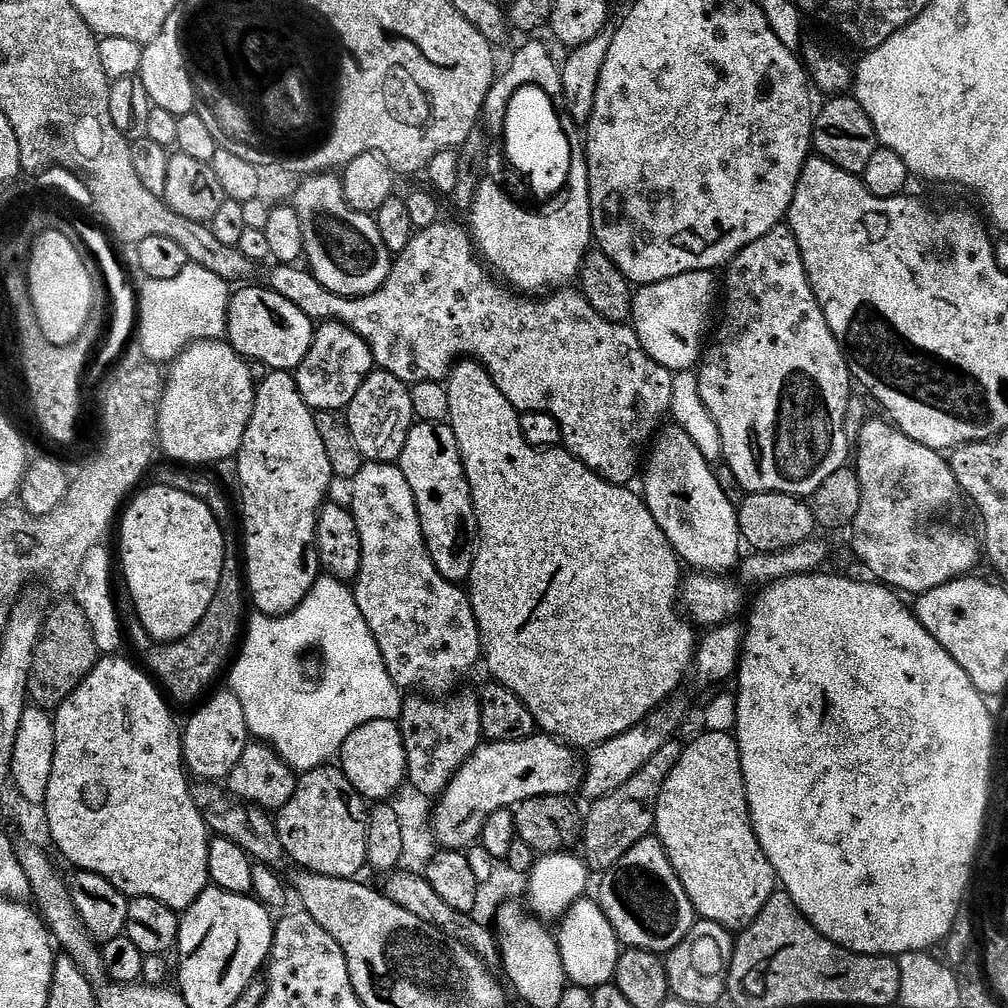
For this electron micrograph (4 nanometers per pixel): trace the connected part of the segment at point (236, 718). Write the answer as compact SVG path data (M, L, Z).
M230 688L218 691L200 710L196 711L188 724L185 723L184 732L186 735L184 742L185 767L195 779L198 777L202 779L200 781L210 784L227 781L237 768L238 762L242 760L242 756L250 743L248 723L243 713L242 704Z

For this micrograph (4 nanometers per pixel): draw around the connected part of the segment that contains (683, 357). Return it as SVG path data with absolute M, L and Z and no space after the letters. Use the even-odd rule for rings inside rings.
M676 278L669 284L657 284L654 288L656 300L640 302L634 307L632 328L639 338L640 347L673 374L693 371L699 365L706 342L704 336L712 310L716 308L711 290L690 282L693 281Z

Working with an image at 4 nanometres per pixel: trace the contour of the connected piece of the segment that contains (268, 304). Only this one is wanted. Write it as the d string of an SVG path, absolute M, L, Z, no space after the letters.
M244 286L231 297L227 343L245 360L258 360L269 371L295 373L311 348L315 329L316 324L296 306L263 287Z

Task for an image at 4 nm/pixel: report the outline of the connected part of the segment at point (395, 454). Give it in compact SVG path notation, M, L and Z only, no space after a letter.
M374 370L358 390L356 398L344 411L344 421L351 441L363 461L395 465L409 441L418 413L413 404L412 391L390 373Z

